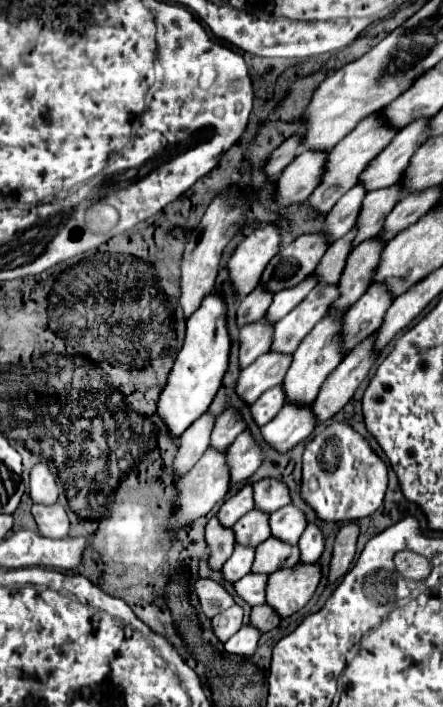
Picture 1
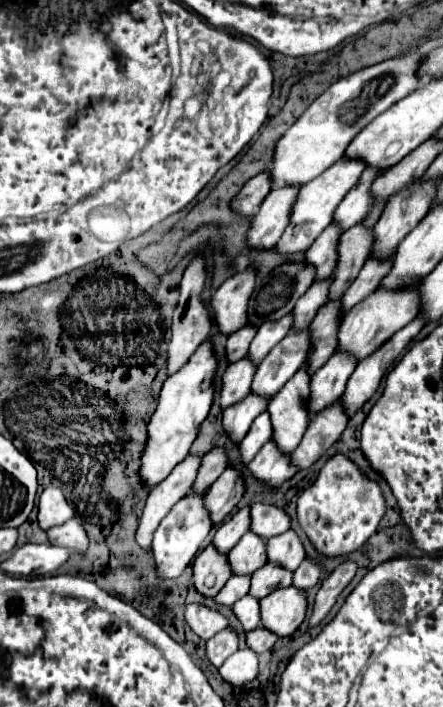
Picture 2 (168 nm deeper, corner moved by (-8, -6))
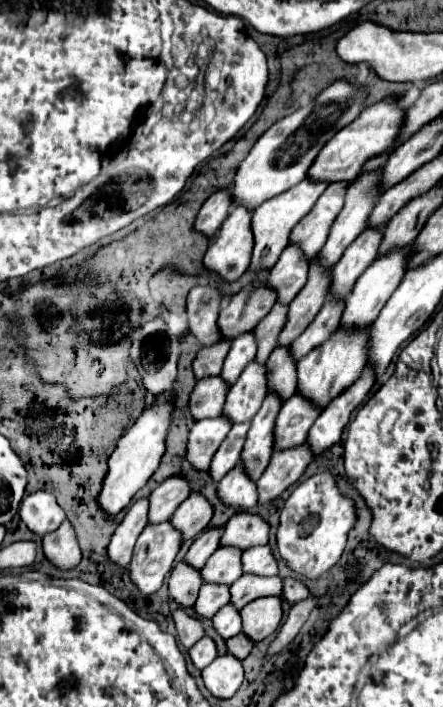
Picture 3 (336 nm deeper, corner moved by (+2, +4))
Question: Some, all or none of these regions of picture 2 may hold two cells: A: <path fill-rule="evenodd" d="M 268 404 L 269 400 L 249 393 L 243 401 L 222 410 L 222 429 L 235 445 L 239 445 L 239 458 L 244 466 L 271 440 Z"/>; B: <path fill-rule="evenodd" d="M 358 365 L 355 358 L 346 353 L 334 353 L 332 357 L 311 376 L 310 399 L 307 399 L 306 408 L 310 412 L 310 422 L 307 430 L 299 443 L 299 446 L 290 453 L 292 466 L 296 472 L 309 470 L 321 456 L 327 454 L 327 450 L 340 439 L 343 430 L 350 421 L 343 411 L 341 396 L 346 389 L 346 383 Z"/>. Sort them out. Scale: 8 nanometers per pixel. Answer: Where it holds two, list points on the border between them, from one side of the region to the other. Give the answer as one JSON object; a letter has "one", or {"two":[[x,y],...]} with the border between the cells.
{"A":{"two":[[266,411],[261,412],[252,421],[239,445]]},"B":{"two":[[340,400],[326,406],[310,418]]}}

